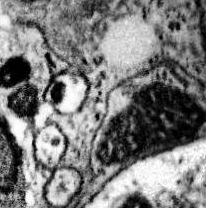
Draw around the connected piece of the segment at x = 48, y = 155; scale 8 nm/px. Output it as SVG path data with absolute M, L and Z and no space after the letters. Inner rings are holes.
M48 124L44 130L36 134L36 160L44 168L54 170L58 166L58 160L62 160L64 150L66 150L66 138L58 130L58 126Z

